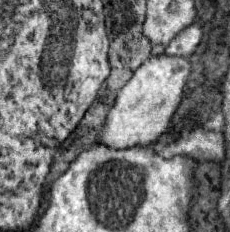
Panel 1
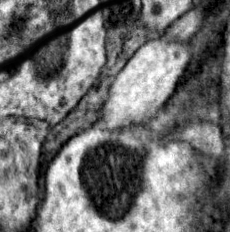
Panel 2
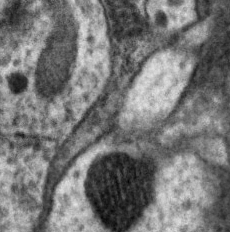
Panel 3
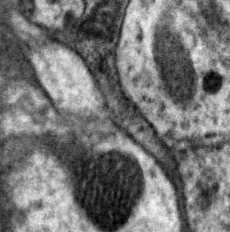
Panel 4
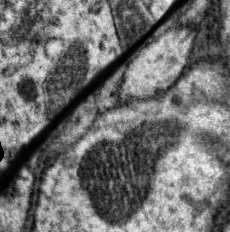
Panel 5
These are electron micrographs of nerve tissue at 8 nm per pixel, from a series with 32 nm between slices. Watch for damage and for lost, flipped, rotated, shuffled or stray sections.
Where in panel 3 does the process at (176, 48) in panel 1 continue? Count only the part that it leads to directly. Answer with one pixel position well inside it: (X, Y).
(193, 39)

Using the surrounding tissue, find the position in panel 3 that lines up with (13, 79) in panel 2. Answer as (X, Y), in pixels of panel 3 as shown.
(19, 93)

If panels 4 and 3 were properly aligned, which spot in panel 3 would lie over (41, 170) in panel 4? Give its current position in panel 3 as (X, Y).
(188, 170)

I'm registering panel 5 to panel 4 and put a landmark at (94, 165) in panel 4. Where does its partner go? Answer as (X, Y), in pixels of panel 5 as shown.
(126, 157)

